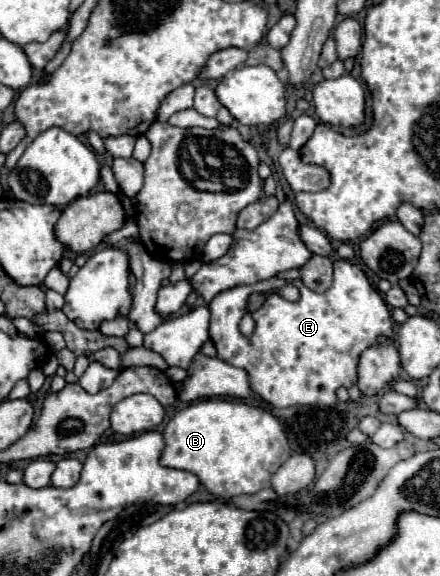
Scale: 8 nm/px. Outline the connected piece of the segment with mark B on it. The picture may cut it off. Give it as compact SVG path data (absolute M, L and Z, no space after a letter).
M200 400L176 412L164 426L164 450L160 454L160 464L176 470L186 470L198 476L200 484L208 488L210 494L220 498L232 498L240 494L254 494L262 488L270 488L270 476L290 458L292 450L282 424L266 410L248 406L244 402L228 400Z

